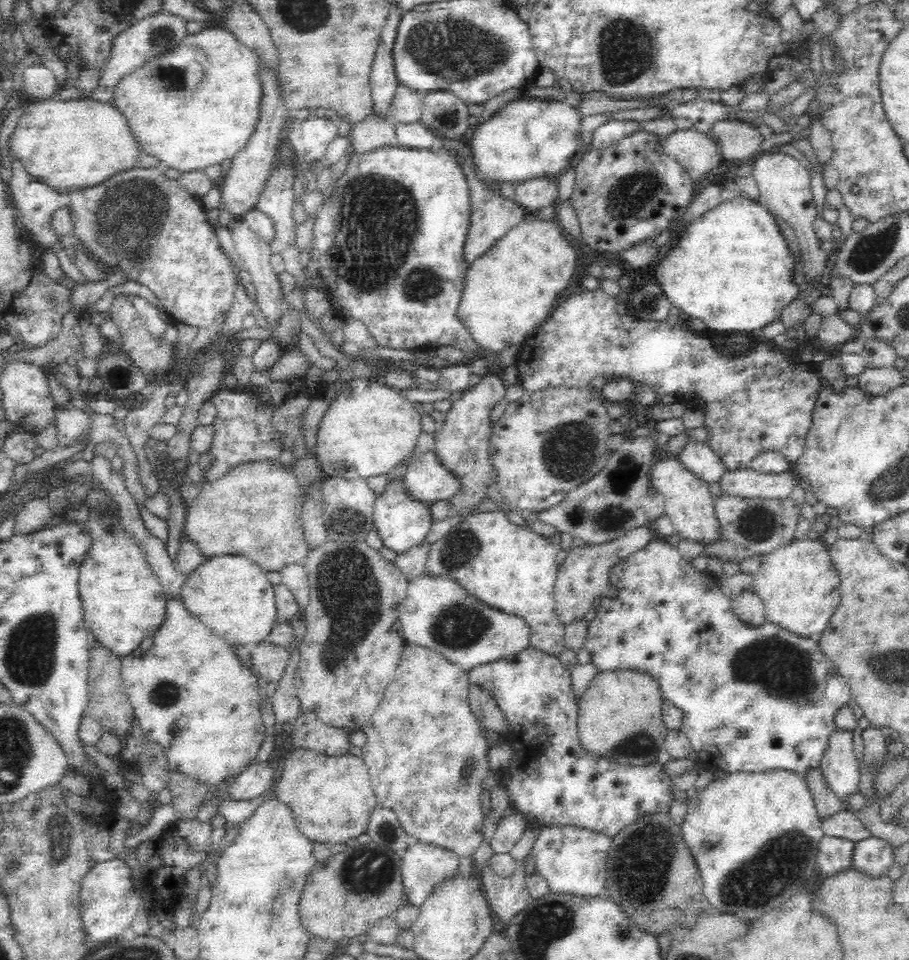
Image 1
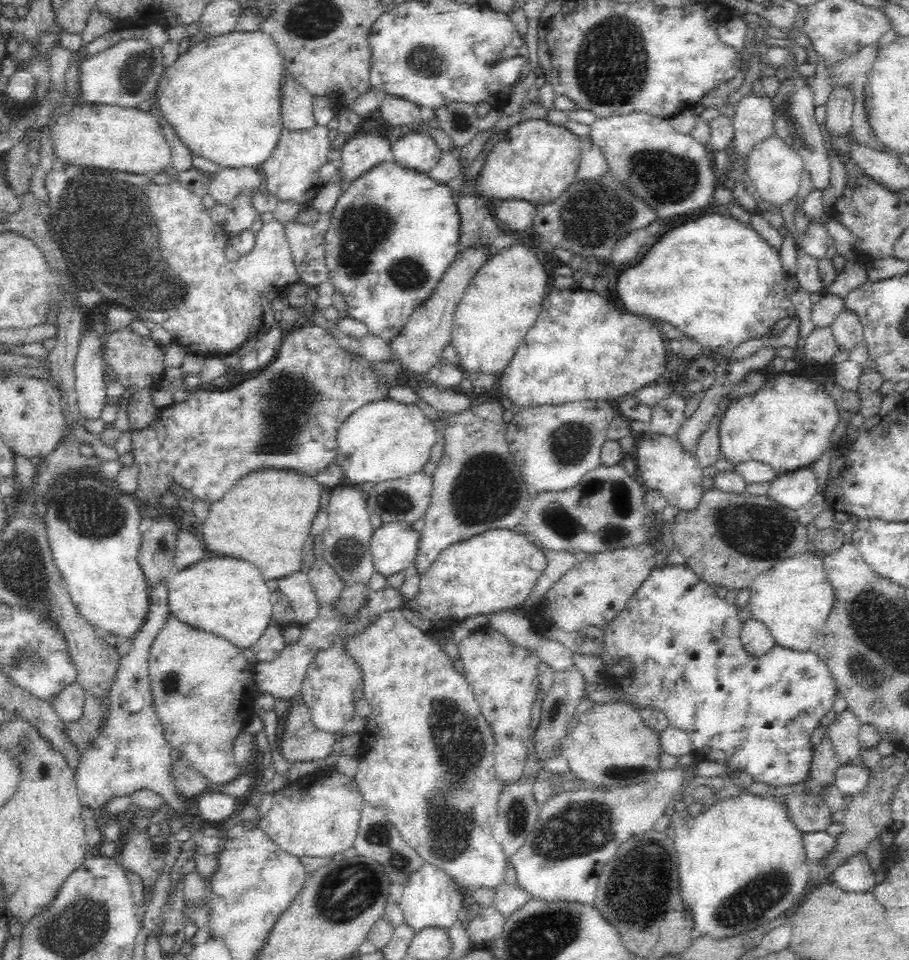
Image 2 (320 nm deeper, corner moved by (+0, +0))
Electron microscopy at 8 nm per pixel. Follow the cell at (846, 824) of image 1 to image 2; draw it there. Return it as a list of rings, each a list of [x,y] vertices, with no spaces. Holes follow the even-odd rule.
[[[800,793],[785,796],[784,801],[788,803],[790,817],[805,833],[824,831],[834,822],[830,806],[821,797]]]

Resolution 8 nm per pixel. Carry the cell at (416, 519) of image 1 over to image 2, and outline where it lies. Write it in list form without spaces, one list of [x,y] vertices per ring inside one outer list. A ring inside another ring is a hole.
[[[402,521],[383,522],[374,530],[370,549],[374,570],[389,574],[405,571],[415,563],[421,536],[411,524]]]

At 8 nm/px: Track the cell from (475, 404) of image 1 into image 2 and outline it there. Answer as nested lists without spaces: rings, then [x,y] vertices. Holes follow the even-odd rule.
[[[488,398],[484,402],[473,399],[462,412],[449,413],[444,417],[444,429],[441,432],[444,450],[431,473],[433,476],[431,502],[423,517],[425,526],[415,558],[415,566],[419,572],[422,572],[440,554],[440,551],[445,550],[450,544],[467,540],[484,530],[514,529],[521,524],[532,493],[524,483],[522,472],[509,449],[505,435],[507,423],[502,419],[504,411],[499,399]]]

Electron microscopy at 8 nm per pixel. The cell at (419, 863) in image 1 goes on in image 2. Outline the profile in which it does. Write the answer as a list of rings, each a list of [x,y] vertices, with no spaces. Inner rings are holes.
[[[424,861],[408,875],[403,886],[400,908],[403,910],[405,922],[415,931],[426,927],[442,927],[449,930],[452,923],[458,919],[457,914],[466,892],[442,867]]]

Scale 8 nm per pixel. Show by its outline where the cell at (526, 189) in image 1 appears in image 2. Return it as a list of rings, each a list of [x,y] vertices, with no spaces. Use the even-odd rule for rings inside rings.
[[[522,199],[501,201],[495,207],[495,216],[508,232],[522,232],[532,225],[533,218],[538,212],[538,206],[533,202]]]

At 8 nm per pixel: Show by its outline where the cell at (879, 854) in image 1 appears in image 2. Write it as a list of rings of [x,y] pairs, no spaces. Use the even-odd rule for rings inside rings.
[[[865,851],[847,856],[830,874],[832,882],[840,888],[850,892],[862,892],[873,889],[875,870],[870,867],[870,862]]]

